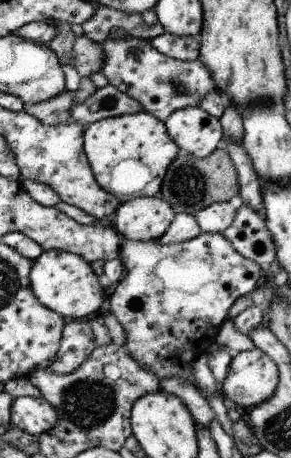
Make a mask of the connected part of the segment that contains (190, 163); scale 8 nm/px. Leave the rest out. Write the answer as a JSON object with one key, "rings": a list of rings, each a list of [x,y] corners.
{"rings":[[[222,146],[207,158],[190,155],[180,149],[178,157],[171,163],[163,179],[159,197],[168,199],[176,214],[185,213],[193,216],[214,202],[229,202],[234,195],[238,195],[239,175],[236,175],[234,164],[234,159],[228,157],[228,151]]]}

